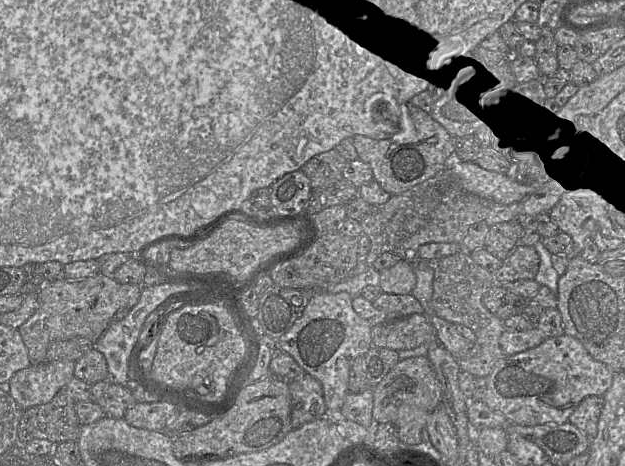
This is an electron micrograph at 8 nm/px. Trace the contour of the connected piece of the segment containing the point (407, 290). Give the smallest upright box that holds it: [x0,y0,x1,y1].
[380,259,416,294]

